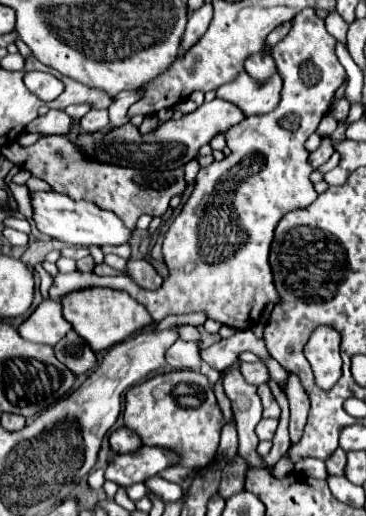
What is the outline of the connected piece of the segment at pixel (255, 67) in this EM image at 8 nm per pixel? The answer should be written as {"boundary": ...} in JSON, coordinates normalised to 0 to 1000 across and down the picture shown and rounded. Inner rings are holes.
{"boundary":[[[713,99],[713,103],[686,107],[686,110],[669,118],[669,138],[675,138],[702,161],[719,161],[719,157],[730,157],[730,153],[757,138],[757,130],[751,130],[746,110]]]}

